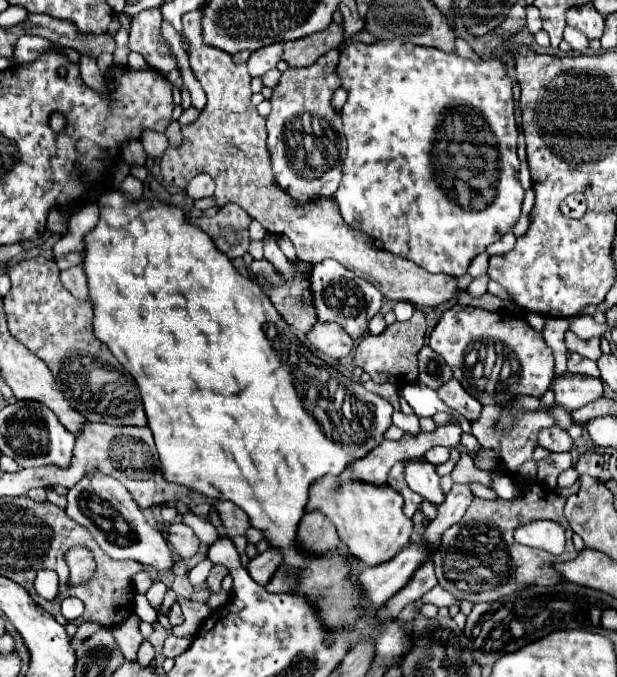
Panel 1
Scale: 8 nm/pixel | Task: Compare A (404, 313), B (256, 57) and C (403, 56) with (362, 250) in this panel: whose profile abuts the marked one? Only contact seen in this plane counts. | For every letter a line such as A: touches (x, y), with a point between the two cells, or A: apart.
A: touches (408, 302)
B: touches (248, 70)
C: touches (418, 264)

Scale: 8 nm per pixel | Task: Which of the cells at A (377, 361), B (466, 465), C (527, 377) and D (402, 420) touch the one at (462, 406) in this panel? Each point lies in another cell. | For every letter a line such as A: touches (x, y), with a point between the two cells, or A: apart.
A: apart
B: apart
C: touches (466, 390)
D: apart

